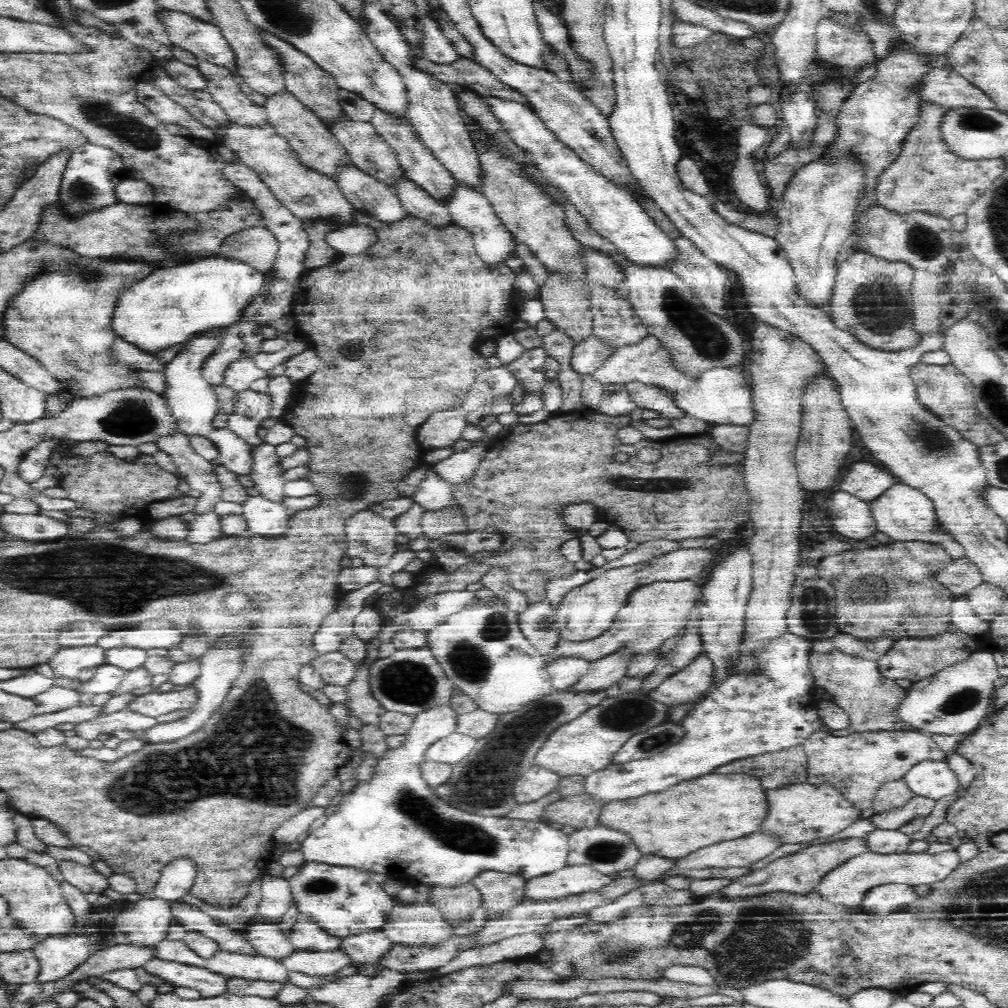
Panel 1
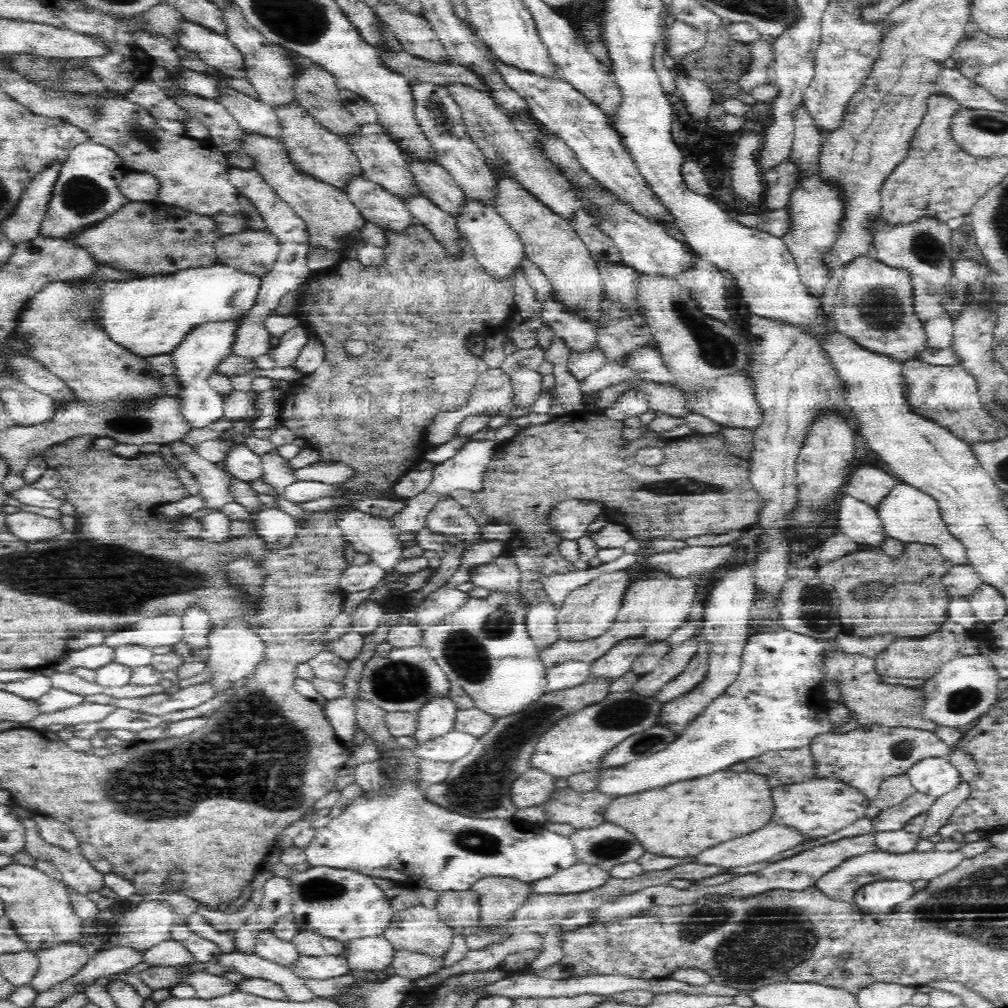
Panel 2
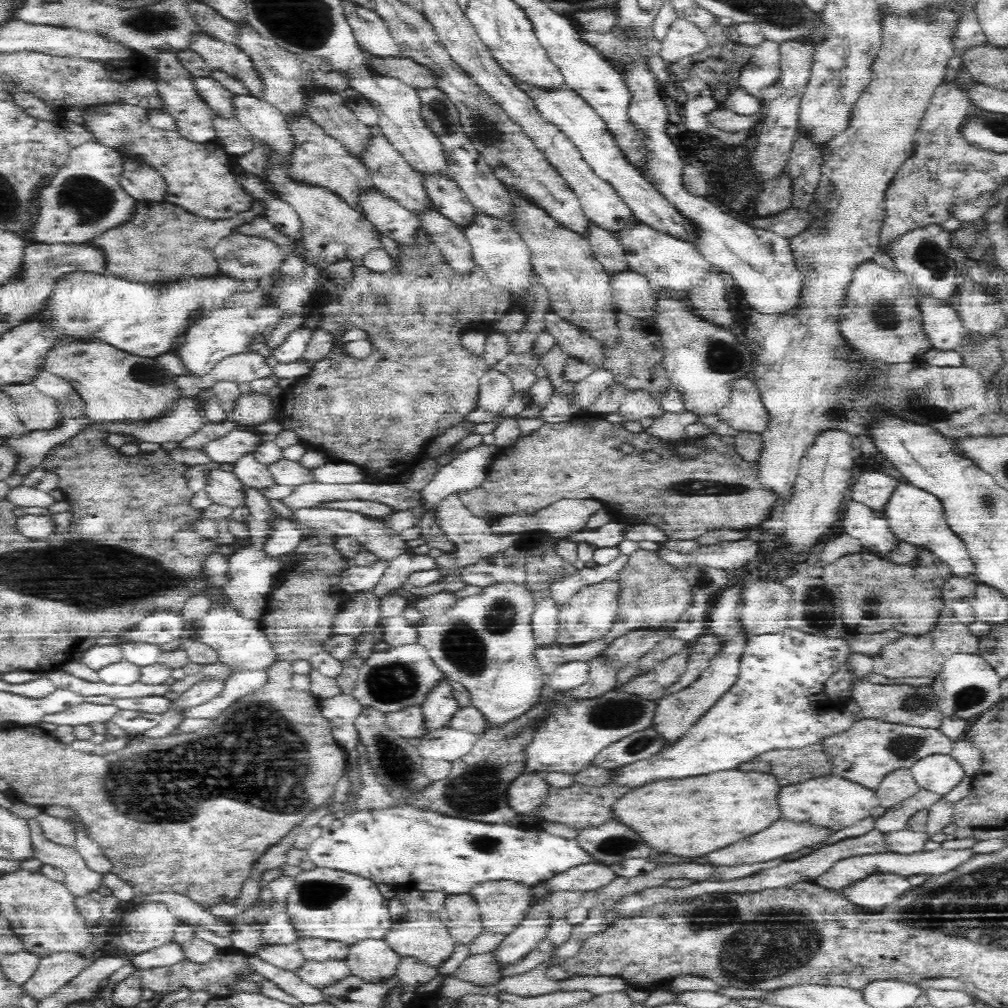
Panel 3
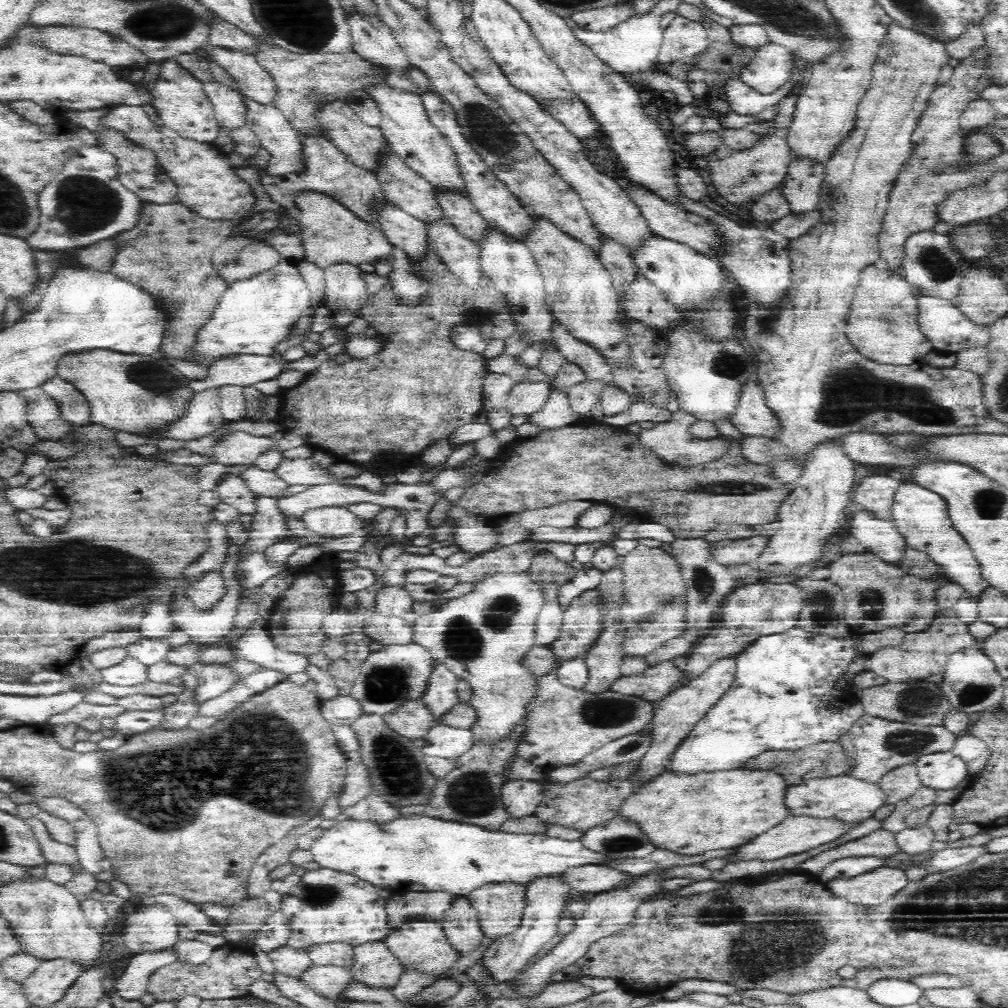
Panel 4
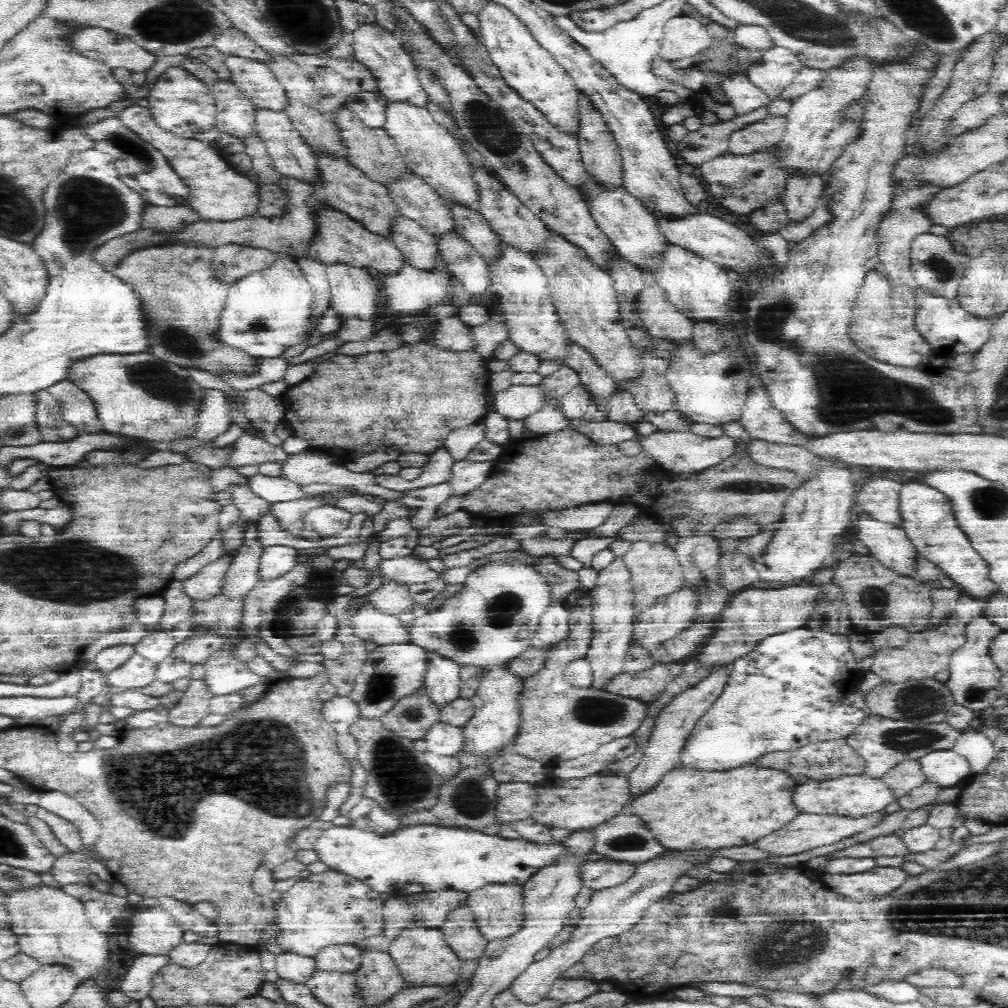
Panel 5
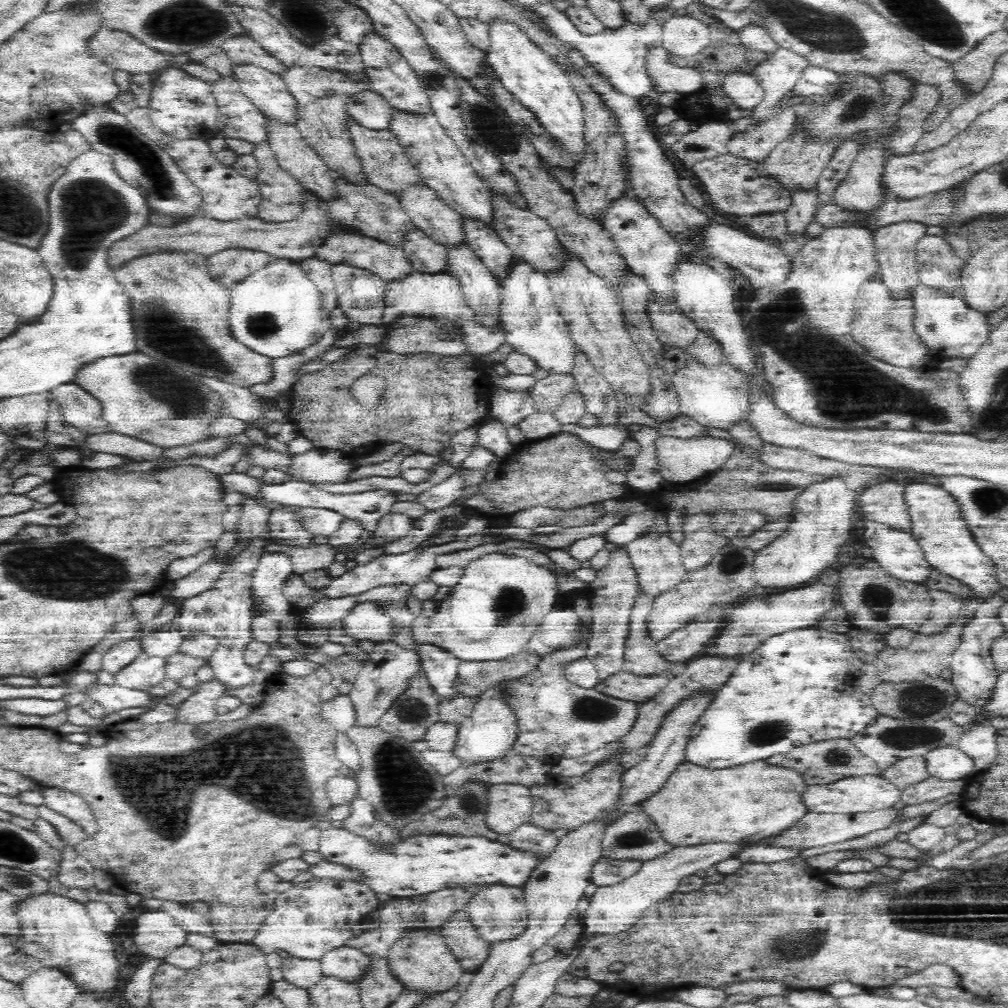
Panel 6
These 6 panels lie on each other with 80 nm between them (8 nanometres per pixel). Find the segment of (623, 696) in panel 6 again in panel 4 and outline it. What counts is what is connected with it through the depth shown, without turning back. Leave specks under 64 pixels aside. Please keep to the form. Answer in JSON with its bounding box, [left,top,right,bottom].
[609,658,687,705]

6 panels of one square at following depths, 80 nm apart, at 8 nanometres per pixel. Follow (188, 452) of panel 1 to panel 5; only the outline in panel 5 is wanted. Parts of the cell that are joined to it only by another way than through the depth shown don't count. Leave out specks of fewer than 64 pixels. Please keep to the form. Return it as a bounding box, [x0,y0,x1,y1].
[228,486,272,530]

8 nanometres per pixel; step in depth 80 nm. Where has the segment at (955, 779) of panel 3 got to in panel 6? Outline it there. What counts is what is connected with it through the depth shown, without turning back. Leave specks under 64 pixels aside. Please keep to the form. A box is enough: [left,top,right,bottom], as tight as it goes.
[926,745,975,780]

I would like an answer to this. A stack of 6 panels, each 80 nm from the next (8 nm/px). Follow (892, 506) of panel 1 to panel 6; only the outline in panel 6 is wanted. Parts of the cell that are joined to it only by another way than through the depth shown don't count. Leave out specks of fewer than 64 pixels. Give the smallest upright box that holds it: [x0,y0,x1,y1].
[905,483,1000,599]

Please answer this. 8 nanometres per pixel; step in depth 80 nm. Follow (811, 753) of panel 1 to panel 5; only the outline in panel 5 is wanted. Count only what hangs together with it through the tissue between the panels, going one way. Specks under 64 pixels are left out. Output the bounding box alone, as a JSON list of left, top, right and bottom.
[848,715,963,778]

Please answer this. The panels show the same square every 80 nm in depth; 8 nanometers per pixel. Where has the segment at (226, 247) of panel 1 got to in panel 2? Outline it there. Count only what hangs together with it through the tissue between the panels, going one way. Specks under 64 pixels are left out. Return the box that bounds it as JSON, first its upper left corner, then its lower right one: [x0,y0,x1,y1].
[215,230,280,278]

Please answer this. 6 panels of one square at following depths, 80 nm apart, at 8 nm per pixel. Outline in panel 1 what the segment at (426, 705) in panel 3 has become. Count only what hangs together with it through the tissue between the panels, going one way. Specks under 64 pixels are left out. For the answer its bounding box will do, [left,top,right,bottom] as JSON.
[300,703,571,889]

